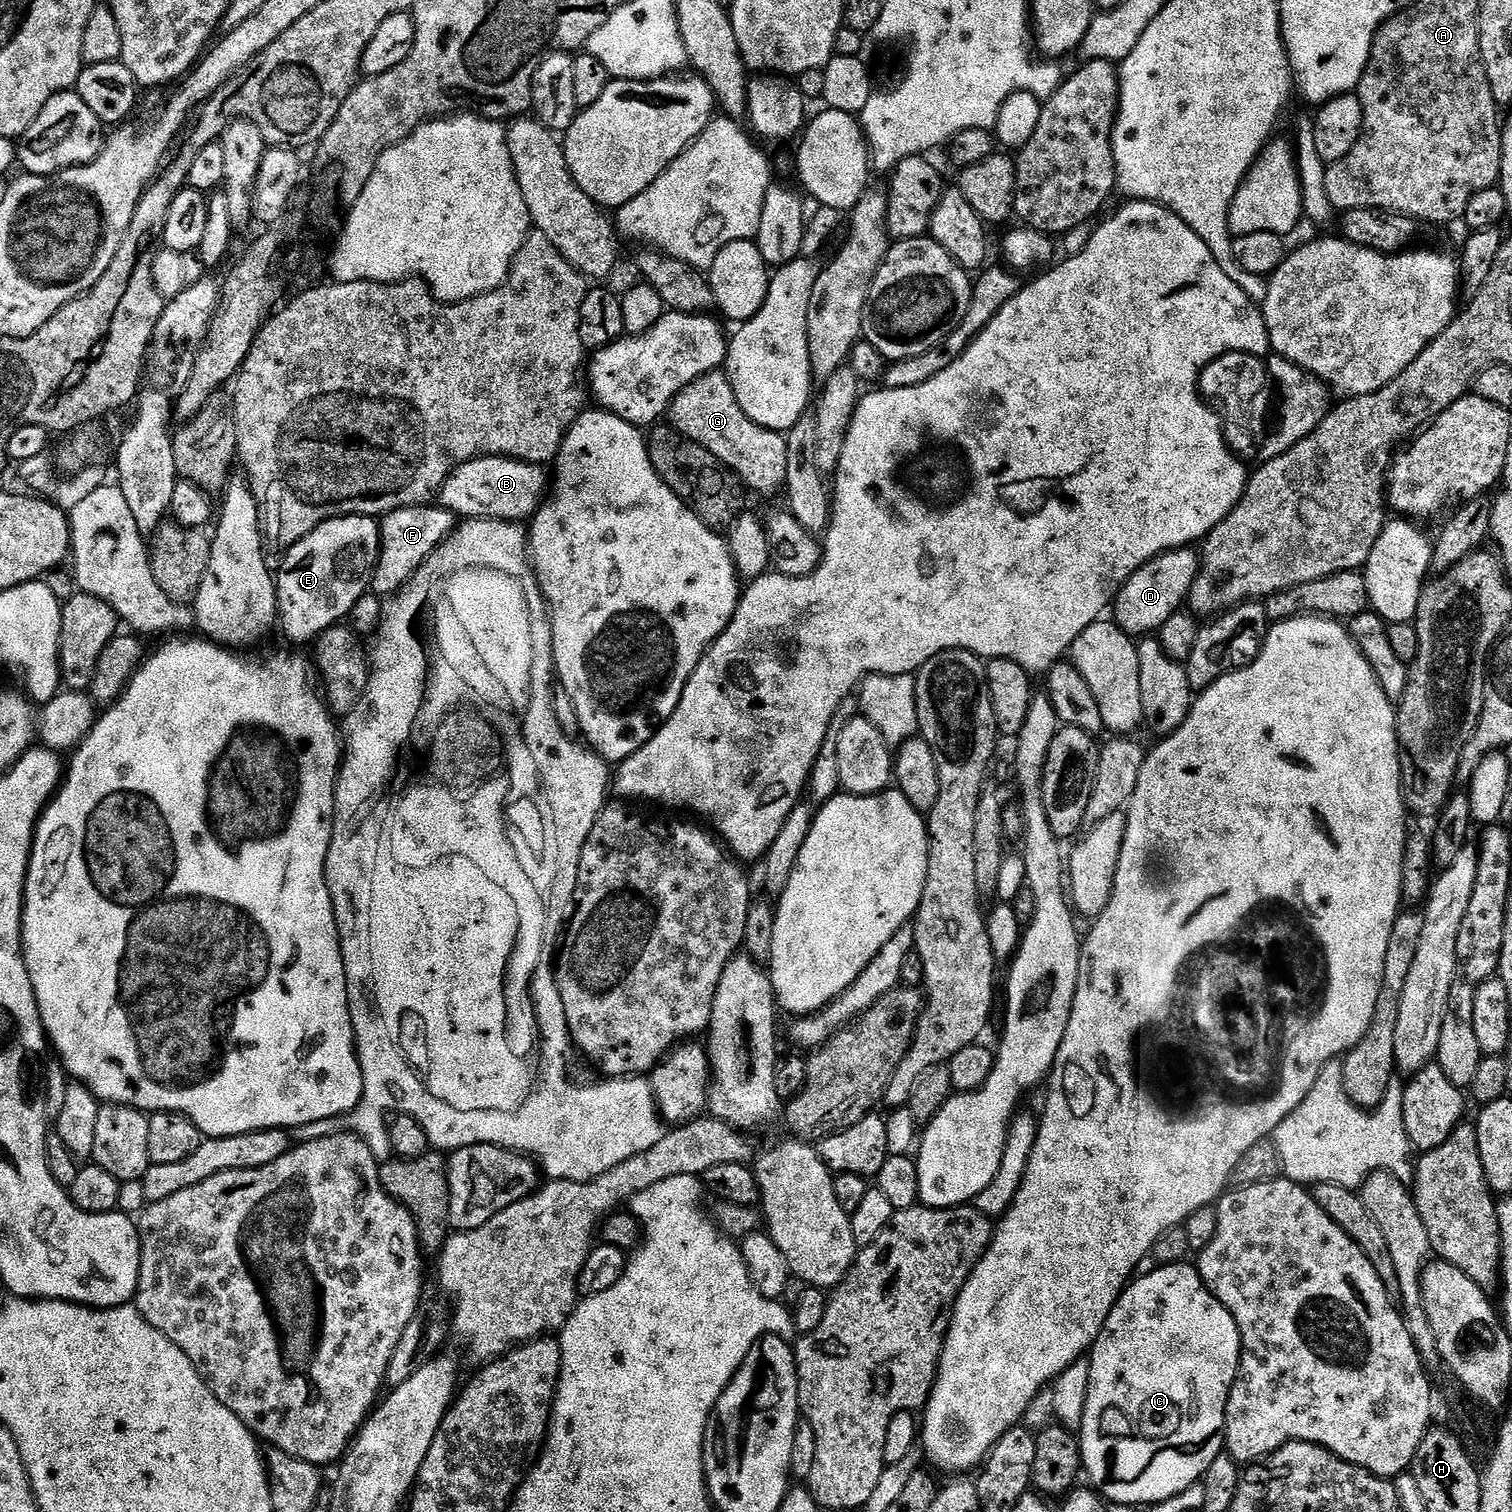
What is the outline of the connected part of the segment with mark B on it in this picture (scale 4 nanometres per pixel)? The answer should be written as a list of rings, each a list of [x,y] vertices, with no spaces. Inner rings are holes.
[[[478,456],[453,468],[438,493],[439,507],[456,518],[524,522],[540,511],[550,488],[550,476],[539,464],[526,464],[509,456]]]

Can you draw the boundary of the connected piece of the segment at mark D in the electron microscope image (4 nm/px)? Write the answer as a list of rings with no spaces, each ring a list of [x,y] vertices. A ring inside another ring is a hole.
[[[1189,547],[1161,552],[1140,567],[1120,588],[1114,601],[1114,622],[1133,638],[1142,638],[1159,631],[1170,614],[1185,603],[1199,570],[1200,556],[1192,553]]]

